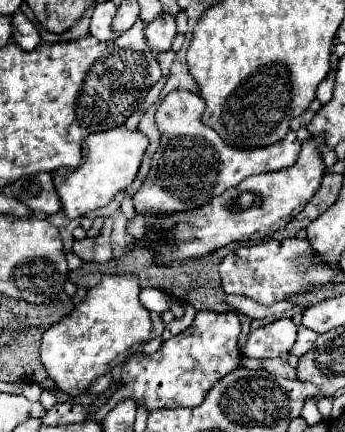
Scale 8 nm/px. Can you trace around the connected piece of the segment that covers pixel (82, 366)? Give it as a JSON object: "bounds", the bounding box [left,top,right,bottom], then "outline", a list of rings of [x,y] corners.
{"bounds":[41,275,151,395],"outline":[[[105,275],[87,291],[75,311],[43,333],[41,363],[47,377],[67,395],[83,395],[99,377],[125,361],[135,347],[141,347],[151,333],[149,311],[139,301],[139,281],[135,275]]]}

